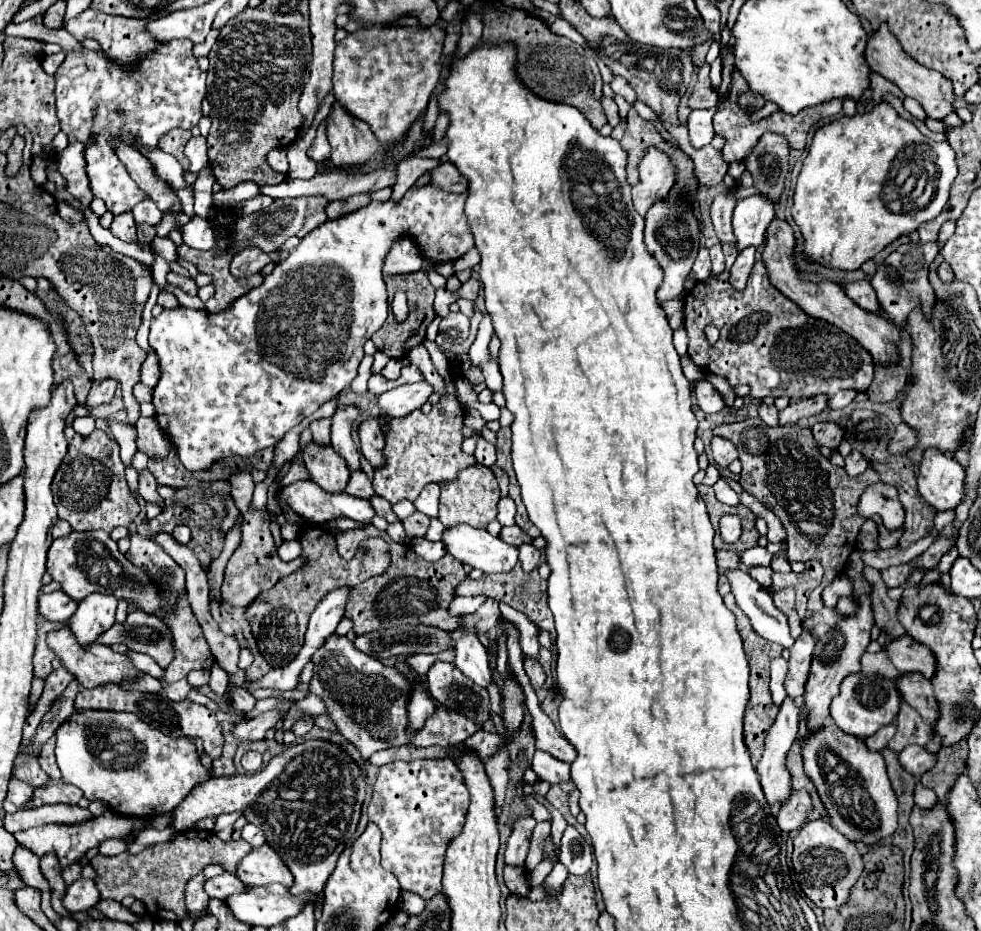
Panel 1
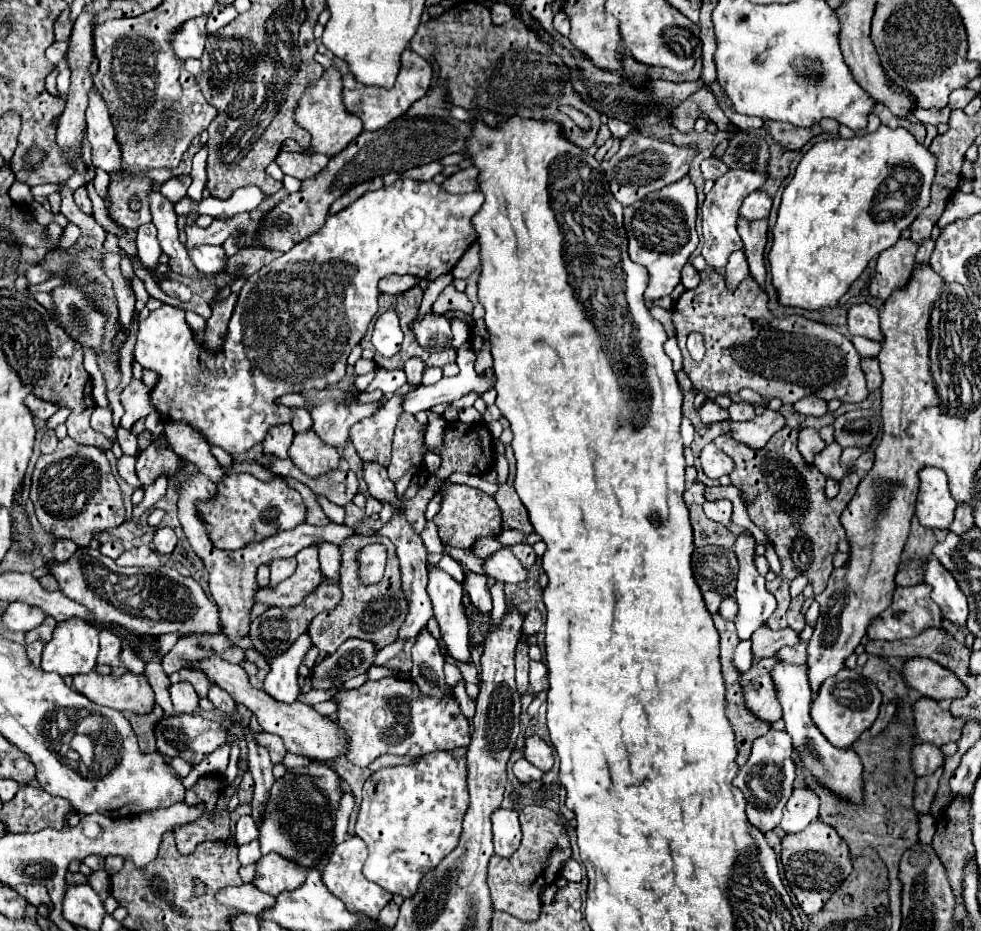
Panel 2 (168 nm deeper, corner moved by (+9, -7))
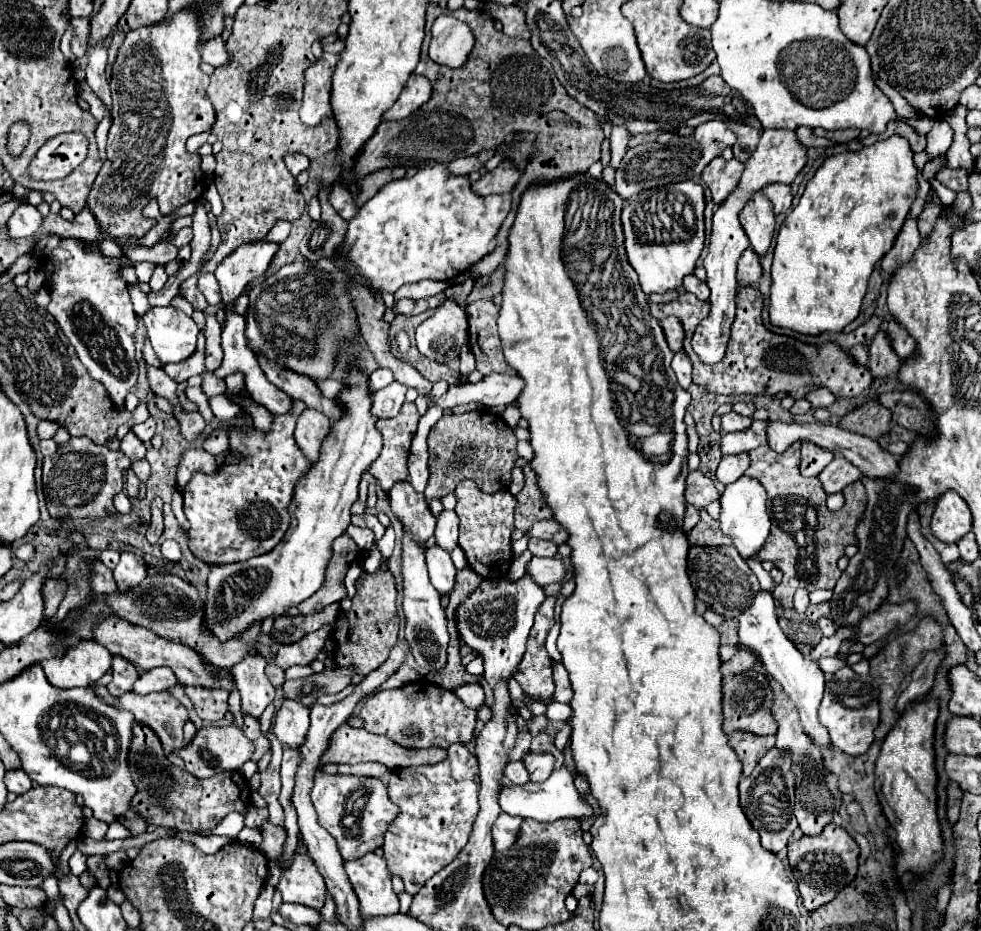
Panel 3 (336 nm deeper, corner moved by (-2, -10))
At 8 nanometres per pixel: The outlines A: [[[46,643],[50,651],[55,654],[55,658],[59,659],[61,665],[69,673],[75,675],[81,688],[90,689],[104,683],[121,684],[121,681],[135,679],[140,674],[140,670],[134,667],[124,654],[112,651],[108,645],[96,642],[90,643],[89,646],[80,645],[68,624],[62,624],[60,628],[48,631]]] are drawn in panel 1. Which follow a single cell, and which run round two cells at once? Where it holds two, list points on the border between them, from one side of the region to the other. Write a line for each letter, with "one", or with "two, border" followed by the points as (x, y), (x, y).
A: one

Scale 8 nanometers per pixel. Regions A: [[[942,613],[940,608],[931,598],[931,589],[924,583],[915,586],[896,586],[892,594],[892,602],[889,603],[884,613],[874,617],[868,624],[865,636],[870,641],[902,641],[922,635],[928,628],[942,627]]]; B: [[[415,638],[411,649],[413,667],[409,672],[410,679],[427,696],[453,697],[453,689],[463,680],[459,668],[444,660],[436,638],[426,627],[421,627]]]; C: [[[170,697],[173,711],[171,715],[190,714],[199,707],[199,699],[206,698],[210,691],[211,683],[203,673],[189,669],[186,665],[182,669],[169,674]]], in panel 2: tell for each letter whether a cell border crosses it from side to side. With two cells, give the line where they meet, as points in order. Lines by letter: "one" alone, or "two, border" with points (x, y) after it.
A: one
B: two, border (446, 662), (443, 665), (442, 673), (445, 683), (452, 689)
C: two, border (171, 684), (177, 681), (187, 681), (199, 698)

